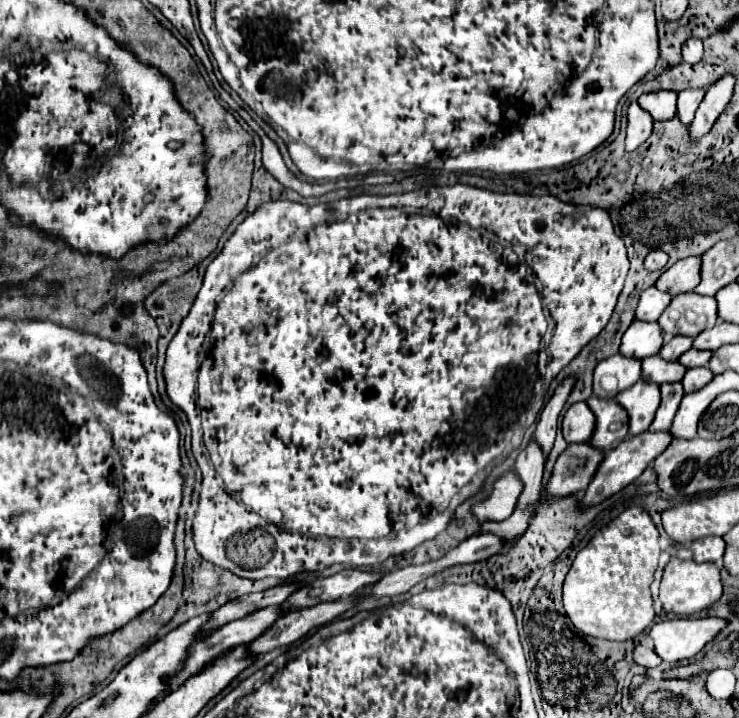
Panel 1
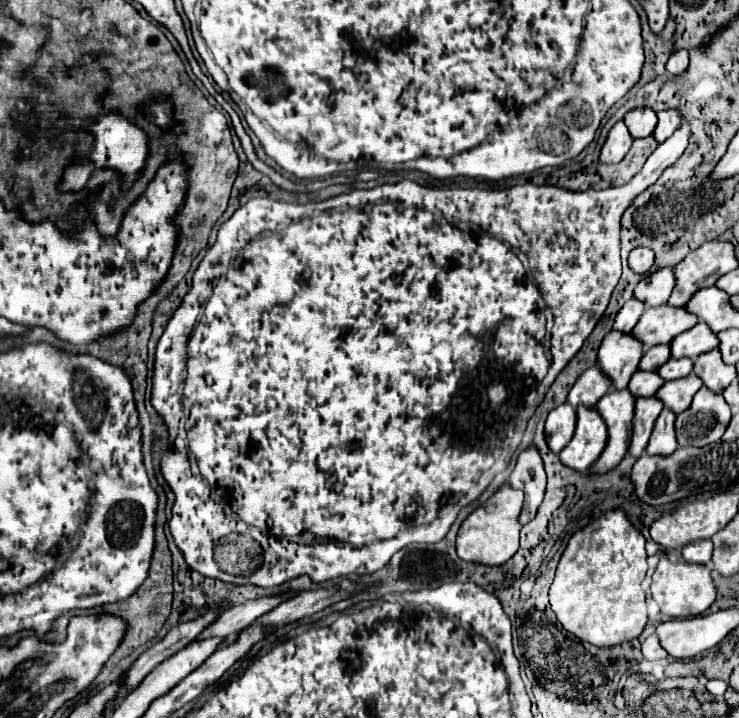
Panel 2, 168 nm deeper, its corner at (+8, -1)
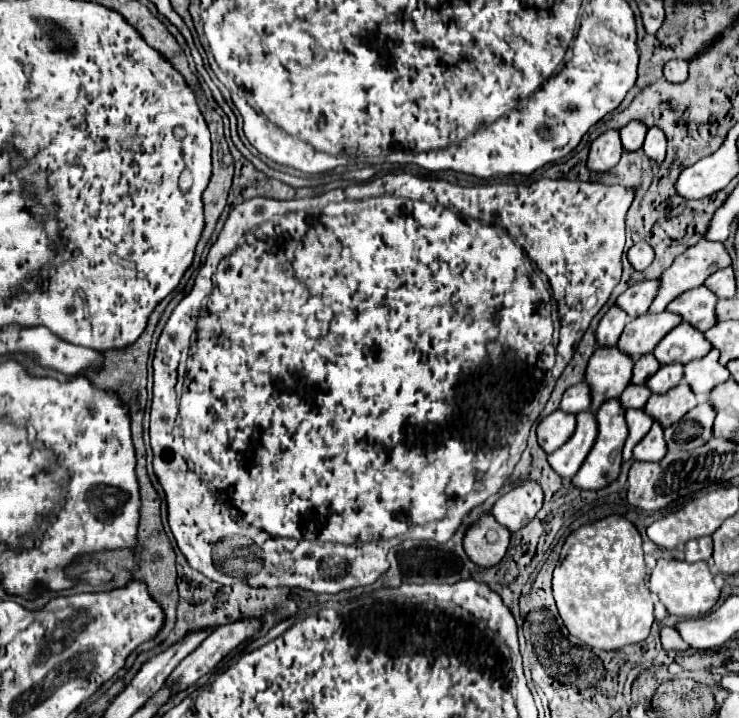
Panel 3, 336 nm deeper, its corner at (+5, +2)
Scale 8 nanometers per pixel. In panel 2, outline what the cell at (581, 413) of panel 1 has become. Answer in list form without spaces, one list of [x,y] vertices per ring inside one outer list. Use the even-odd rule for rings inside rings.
[[[568,403],[550,411],[544,425],[544,435],[548,449],[552,453],[560,453],[568,445],[568,441],[574,435],[574,425],[576,425],[576,409],[570,407]]]

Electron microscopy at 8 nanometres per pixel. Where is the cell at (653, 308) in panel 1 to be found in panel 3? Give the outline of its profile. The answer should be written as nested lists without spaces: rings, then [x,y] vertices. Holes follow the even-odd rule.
[[[611,306],[609,312],[603,316],[597,328],[597,344],[599,346],[615,346],[621,332],[625,330],[625,324],[629,322],[627,312],[623,312],[619,306]]]

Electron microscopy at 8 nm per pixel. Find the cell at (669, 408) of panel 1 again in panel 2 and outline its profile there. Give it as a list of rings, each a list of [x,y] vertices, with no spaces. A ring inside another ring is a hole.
[[[654,397],[636,399],[636,411],[634,411],[634,419],[632,419],[634,431],[632,431],[630,449],[628,449],[628,453],[632,457],[640,457],[644,453],[652,427],[654,427],[654,421],[658,419],[660,411],[662,411],[662,403],[658,399],[654,399]]]

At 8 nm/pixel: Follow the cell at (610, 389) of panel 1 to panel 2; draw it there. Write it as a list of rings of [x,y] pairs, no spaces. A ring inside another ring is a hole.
[[[592,367],[584,375],[578,377],[578,381],[570,389],[566,401],[572,407],[578,407],[578,405],[594,407],[600,401],[600,397],[606,395],[610,389],[612,389],[610,379],[598,367]]]

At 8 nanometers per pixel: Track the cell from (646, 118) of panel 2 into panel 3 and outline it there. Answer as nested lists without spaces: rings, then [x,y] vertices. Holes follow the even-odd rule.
[[[631,120],[627,126],[623,126],[619,132],[621,132],[621,142],[623,142],[623,148],[627,150],[639,150],[643,146],[643,140],[645,140],[645,134],[647,134],[647,124],[645,122],[639,122],[639,120]]]

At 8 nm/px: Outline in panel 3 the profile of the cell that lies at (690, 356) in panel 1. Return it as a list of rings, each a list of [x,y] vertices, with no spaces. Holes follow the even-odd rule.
[[[667,364],[667,366],[661,366],[657,370],[657,374],[651,376],[651,380],[647,380],[647,386],[651,388],[651,392],[663,394],[669,388],[677,386],[681,380],[683,380],[683,366],[681,364]]]

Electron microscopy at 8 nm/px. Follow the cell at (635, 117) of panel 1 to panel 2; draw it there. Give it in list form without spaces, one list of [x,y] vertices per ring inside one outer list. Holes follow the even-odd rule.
[[[618,121],[610,131],[608,137],[600,149],[600,163],[618,163],[624,159],[632,145],[632,137],[622,121]]]

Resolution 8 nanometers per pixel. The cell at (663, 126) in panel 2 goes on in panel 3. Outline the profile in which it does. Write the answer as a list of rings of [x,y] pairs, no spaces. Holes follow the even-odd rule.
[[[655,126],[655,128],[649,128],[647,138],[645,138],[645,142],[643,142],[645,154],[647,154],[653,162],[661,164],[663,158],[665,158],[665,148],[667,148],[667,136],[665,136],[665,132],[663,132],[661,128],[657,128],[657,126]]]

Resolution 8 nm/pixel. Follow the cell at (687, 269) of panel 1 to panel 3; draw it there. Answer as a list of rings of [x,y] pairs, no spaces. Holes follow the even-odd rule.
[[[657,278],[655,280],[643,280],[643,282],[627,288],[617,298],[617,306],[621,306],[631,318],[637,318],[649,310],[657,292],[659,292],[659,280]]]

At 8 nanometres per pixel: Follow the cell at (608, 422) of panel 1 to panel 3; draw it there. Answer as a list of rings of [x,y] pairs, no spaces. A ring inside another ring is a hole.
[[[591,410],[579,412],[577,414],[577,428],[573,436],[563,444],[559,450],[549,454],[549,464],[551,468],[563,476],[563,478],[573,478],[581,464],[585,462],[587,454],[591,452],[595,440],[597,440],[597,420]]]

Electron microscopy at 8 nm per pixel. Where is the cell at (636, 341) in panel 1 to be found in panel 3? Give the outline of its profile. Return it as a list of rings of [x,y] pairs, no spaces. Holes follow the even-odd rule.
[[[617,346],[595,350],[585,372],[585,380],[587,384],[591,384],[593,412],[603,404],[603,400],[621,396],[623,388],[627,388],[627,384],[631,382],[633,364],[635,360],[629,354],[621,352]]]

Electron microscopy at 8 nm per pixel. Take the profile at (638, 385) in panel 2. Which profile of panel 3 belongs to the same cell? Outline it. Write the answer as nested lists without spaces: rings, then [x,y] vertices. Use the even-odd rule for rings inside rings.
[[[629,384],[619,400],[625,408],[643,408],[645,402],[649,400],[649,396],[651,396],[651,390],[645,384],[641,384],[641,386]]]

